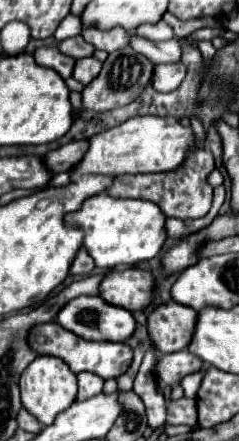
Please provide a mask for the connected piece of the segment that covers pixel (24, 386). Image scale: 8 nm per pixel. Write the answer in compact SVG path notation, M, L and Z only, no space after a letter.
M39 355L21 373L19 387L21 387L21 403L23 403L23 407L29 409L37 417L39 423L51 425L55 421L55 417L61 411L65 411L75 401L75 395L77 395L77 377L69 369L69 365L63 363L63 359L51 357L51 355Z

